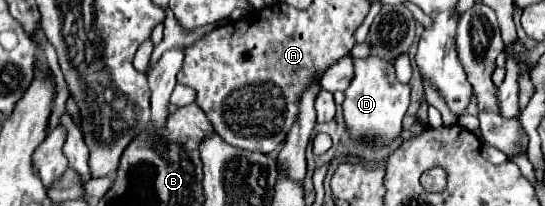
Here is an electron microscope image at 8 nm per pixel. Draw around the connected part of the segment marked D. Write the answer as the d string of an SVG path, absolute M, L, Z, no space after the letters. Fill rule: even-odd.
M369 55L367 59L355 59L355 77L345 91L343 119L353 143L367 141L375 151L391 145L403 129L403 115L409 105L409 85L395 79L395 69L391 63Z

